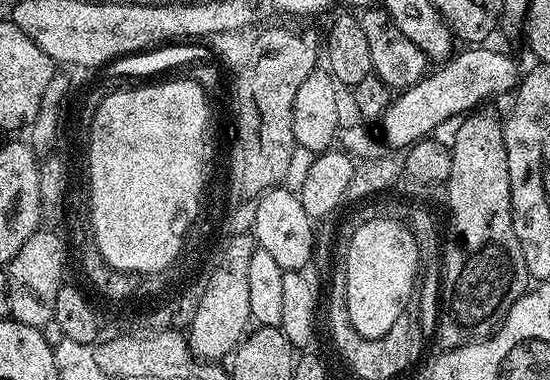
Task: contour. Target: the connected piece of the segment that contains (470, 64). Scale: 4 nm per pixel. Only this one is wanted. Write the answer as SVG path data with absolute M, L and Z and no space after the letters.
M472 46L464 49L466 51L453 55L448 61L445 61L441 66L442 69L433 73L427 73L417 83L409 86L404 91L401 91L389 103L387 109L381 115L380 124L382 124L381 137L387 147L401 148L406 150L409 146L427 138L435 133L437 127L442 125L446 120L465 115L474 109L477 109L486 98L496 94L511 93L516 86L519 85L519 80L522 76L521 71L518 72L517 64L506 54L496 52L490 49L490 46Z

